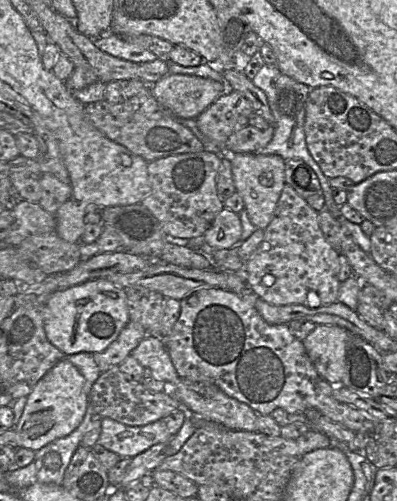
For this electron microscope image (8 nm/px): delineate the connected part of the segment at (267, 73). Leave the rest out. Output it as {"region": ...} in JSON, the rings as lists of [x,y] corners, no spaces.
{"region":[[[264,64],[258,73],[252,79],[253,84],[260,88],[266,94],[268,105],[274,117],[274,135],[271,141],[256,153],[264,155],[278,155],[284,160],[300,159],[312,168],[320,182],[323,196],[325,199],[325,208],[337,218],[341,218],[340,207],[336,205],[333,199],[333,189],[330,187],[329,179],[324,176],[320,166],[310,155],[305,137],[305,111],[306,100],[311,89],[304,83],[300,83],[291,77],[283,74],[276,64]]]}

